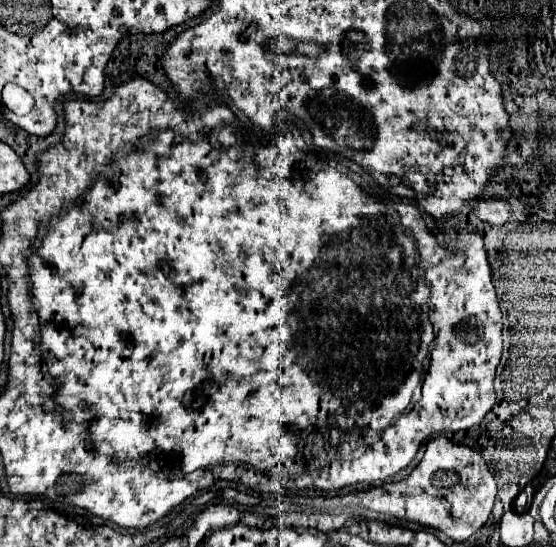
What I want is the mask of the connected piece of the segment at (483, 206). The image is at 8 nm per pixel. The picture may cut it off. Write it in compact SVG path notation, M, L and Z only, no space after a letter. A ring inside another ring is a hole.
M477 198L471 214L493 226L503 226L513 218L511 206L505 198Z

